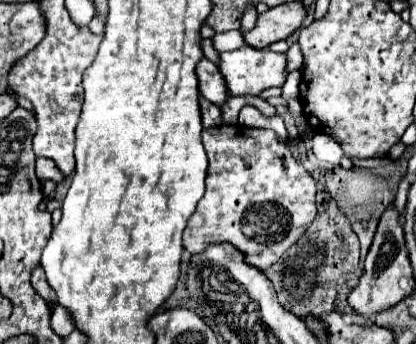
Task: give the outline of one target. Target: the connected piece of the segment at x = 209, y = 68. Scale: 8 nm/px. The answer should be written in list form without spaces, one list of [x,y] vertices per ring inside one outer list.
[[[207,58],[199,62],[199,68],[197,68],[197,76],[199,76],[199,90],[201,90],[201,96],[209,102],[213,102],[215,106],[223,106],[229,98],[227,94],[227,84],[219,72],[219,68],[209,62]]]

